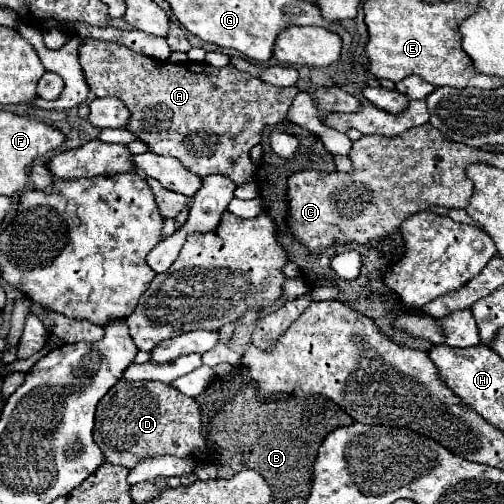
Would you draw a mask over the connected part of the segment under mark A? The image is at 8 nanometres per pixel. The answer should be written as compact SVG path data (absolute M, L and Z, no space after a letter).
M84 39L80 45L80 63L84 69L84 77L96 97L118 97L130 109L130 127L134 135L138 135L150 151L156 155L170 155L180 159L190 171L200 177L206 175L226 175L236 185L254 181L256 165L250 161L250 149L260 143L262 131L266 125L276 125L286 119L288 109L298 93L298 87L274 87L266 81L252 77L250 73L236 71L232 65L212 67L208 63L166 63L146 55L140 55L126 45L116 41L100 41L100 39Z

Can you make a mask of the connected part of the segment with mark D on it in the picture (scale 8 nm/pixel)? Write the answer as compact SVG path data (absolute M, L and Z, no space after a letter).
M118 381L98 403L94 421L94 441L102 449L106 461L134 469L140 461L174 455L190 459L196 451L206 449L202 437L202 421L198 403L180 393L170 383L142 381L122 383Z

